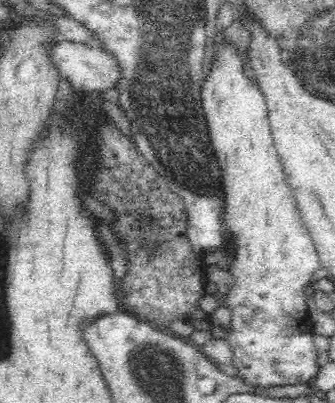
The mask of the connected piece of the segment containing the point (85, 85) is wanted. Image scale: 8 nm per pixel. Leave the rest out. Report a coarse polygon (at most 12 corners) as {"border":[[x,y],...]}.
{"border":[[50,43],[60,79],[90,95],[116,87],[122,66],[104,48]]}

